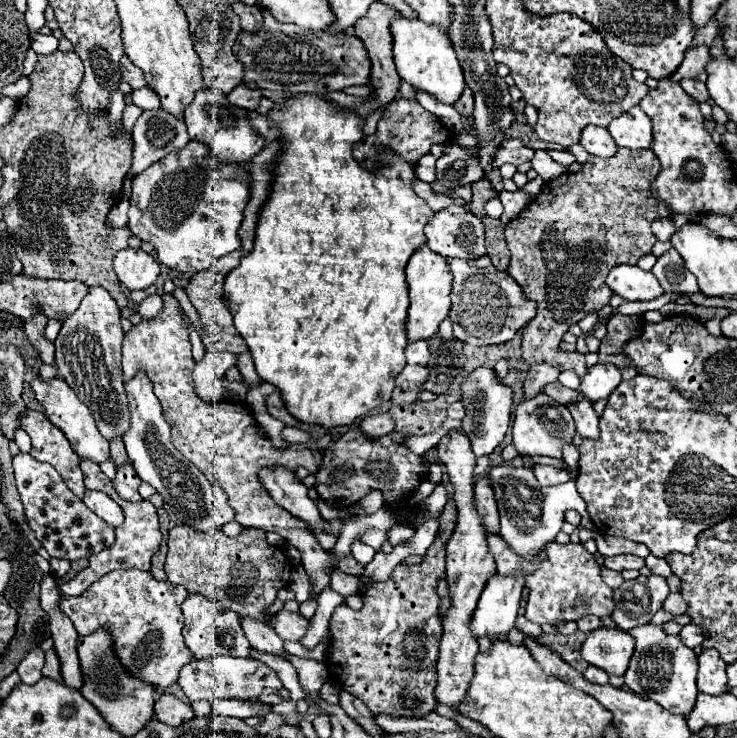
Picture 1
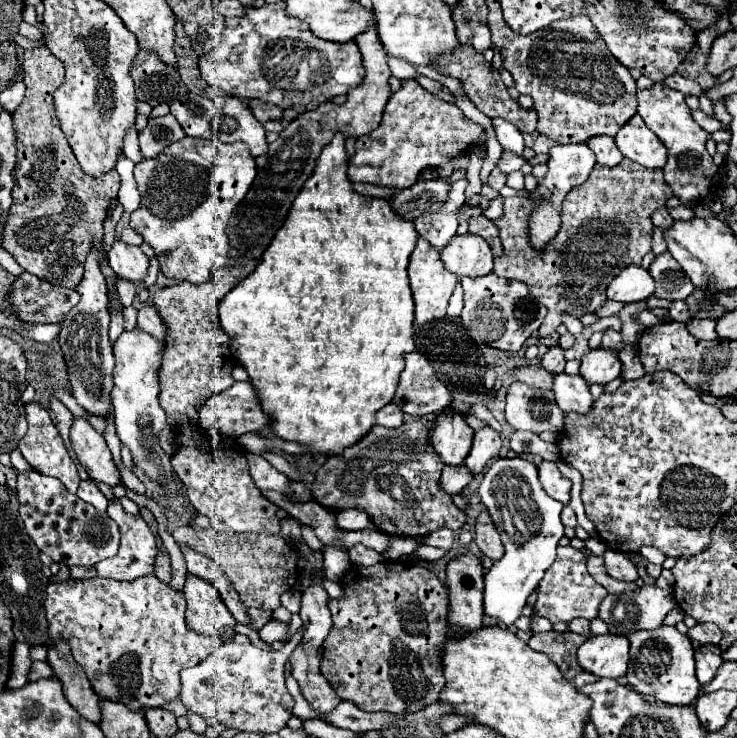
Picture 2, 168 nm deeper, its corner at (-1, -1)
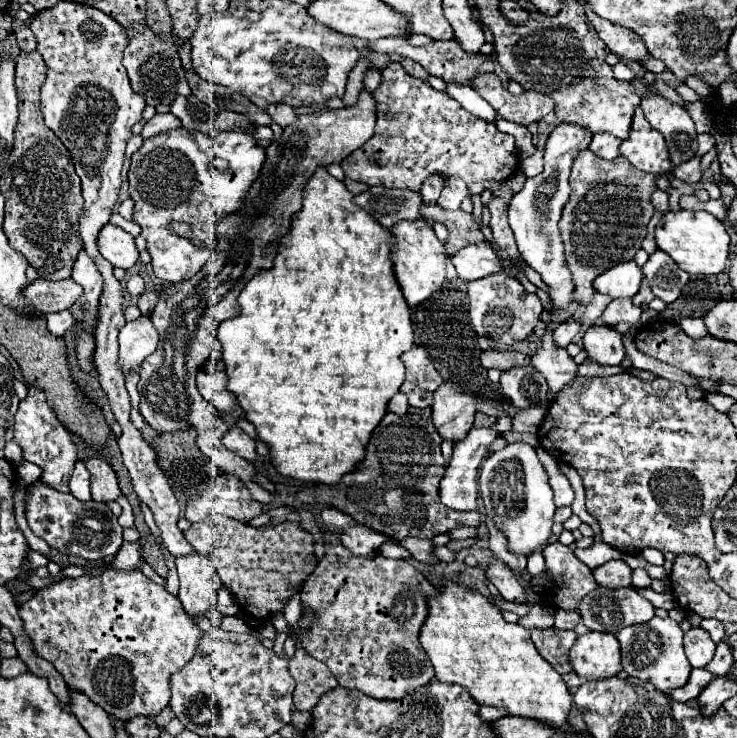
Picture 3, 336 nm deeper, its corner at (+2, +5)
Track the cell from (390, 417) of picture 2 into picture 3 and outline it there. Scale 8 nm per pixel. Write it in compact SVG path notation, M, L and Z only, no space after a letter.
M399 392L399 394L395 394L395 396L389 400L389 412L403 416L403 414L407 414L407 410L409 410L409 402L407 402L407 396L405 396L405 394Z

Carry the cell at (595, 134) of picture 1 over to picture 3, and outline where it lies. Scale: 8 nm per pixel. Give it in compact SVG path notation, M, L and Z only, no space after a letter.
M597 132L589 144L589 150L593 150L599 158L615 160L619 156L621 140L617 136L609 136L607 132Z

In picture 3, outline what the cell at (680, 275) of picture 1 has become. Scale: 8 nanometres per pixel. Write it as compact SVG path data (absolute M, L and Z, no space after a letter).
M653 252L643 266L643 274L649 280L649 286L657 298L665 304L671 304L679 298L681 288L689 280L689 274L681 270L665 252Z

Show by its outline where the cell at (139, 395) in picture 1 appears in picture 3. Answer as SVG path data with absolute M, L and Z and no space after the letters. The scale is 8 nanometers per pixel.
M141 316L127 322L119 330L119 364L123 372L141 370L143 360L157 348L157 330L153 328L149 316Z

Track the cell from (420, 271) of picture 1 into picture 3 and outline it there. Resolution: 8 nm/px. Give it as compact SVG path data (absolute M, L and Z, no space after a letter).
M423 218L401 220L401 224L395 224L393 228L389 228L389 232L395 236L395 246L391 250L393 274L399 282L399 288L407 304L417 306L423 300L427 300L433 292L437 292L445 282L445 246L435 236L431 224Z

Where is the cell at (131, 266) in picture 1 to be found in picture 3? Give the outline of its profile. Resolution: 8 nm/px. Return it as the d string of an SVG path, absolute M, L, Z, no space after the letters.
M107 222L105 228L101 228L97 236L97 248L105 260L109 260L113 266L119 266L123 270L131 268L139 260L135 238L127 234L123 228L113 226L111 222Z

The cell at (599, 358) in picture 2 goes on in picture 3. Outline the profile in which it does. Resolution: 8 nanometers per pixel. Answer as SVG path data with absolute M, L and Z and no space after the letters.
M607 324L591 326L583 336L583 348L587 350L589 358L597 360L599 364L621 364L625 358L623 334L615 332L613 326Z

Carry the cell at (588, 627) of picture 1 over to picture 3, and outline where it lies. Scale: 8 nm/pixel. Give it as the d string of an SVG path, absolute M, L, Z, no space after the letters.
M557 610L555 612L555 628L559 630L573 630L575 624L581 622L581 616L575 610Z

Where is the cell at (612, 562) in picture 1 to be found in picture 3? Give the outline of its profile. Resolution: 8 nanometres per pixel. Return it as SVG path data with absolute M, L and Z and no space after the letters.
M611 560L593 570L593 578L599 586L605 588L623 588L631 586L631 568L623 560Z

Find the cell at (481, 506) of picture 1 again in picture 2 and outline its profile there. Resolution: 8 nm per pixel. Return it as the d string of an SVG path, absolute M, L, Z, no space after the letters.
M484 510L476 518L476 546L480 552L492 560L500 560L504 554L504 546L500 542L498 530L492 526L490 514Z

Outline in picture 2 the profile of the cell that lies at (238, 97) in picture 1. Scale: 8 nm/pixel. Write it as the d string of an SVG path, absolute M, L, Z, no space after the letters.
M254 98L254 100L250 100L250 108L260 122L266 122L272 118L282 118L282 108L278 108L276 104L270 104L270 102L260 102Z

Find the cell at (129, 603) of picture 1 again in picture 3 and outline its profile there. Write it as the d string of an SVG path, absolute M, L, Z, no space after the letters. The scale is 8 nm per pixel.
M107 568L99 576L63 578L43 588L19 606L19 618L23 620L27 638L33 642L35 654L51 662L71 690L87 694L97 706L109 712L109 716L121 722L135 716L155 716L169 704L169 676L191 660L203 634L201 628L187 618L177 596L171 596L139 570L121 572L117 568Z

